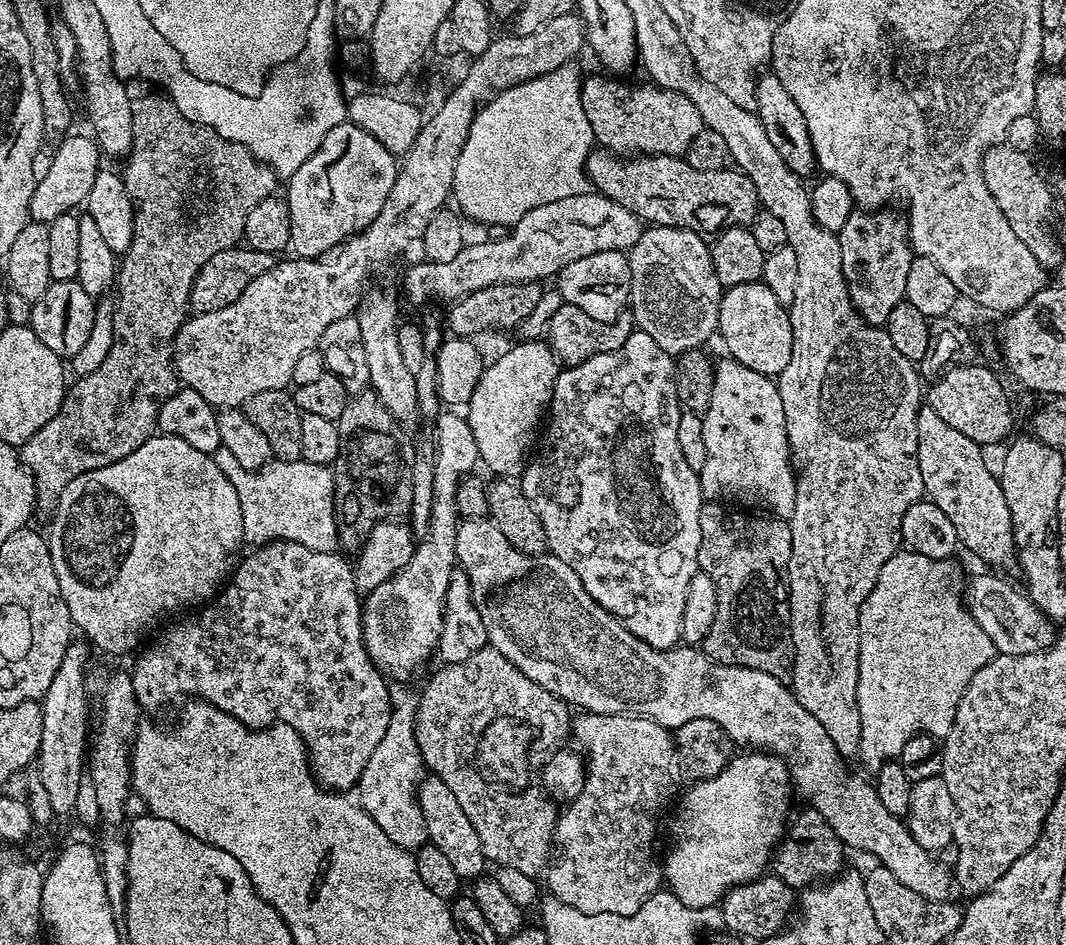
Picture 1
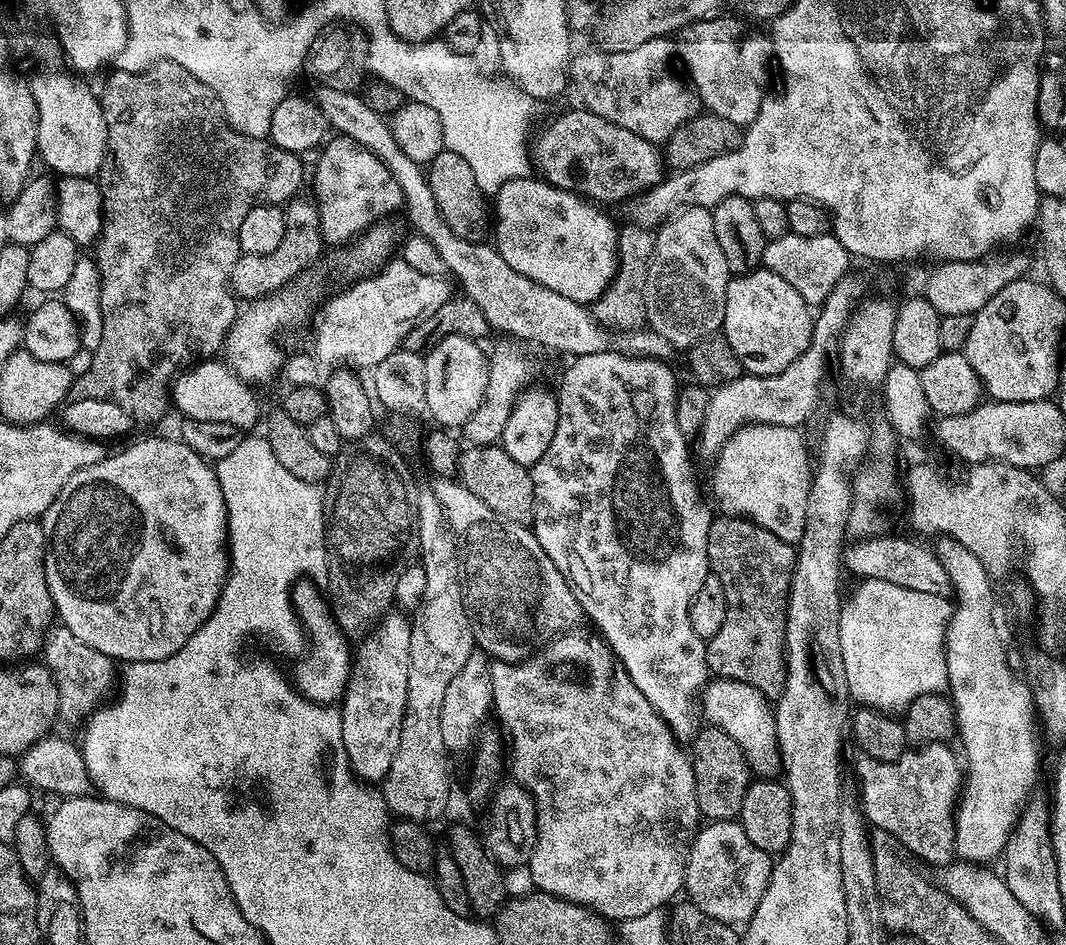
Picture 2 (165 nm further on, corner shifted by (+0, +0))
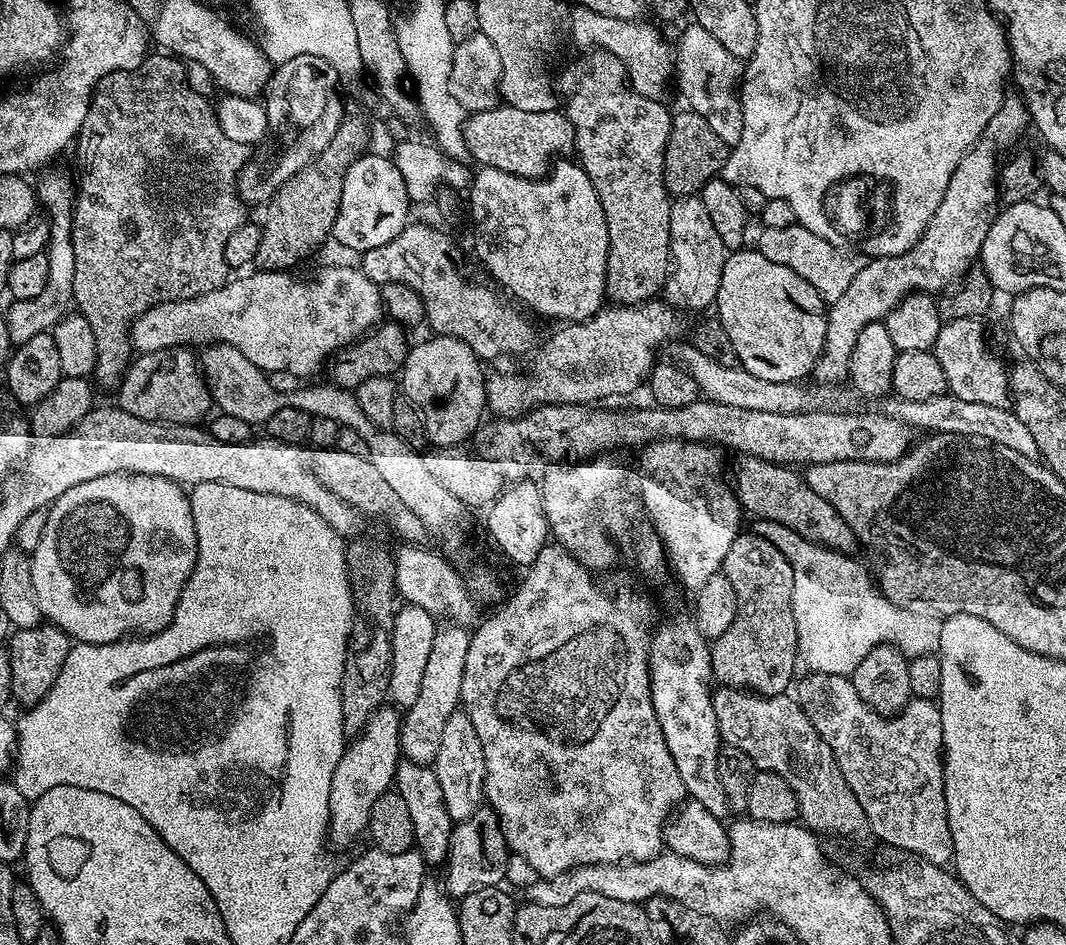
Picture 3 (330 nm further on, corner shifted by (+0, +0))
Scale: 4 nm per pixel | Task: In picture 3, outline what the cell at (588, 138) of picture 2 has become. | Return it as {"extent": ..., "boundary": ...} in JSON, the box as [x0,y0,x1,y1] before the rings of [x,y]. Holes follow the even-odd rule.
{"extent":[462,103,576,180],"boundary":[[[506,103],[485,112],[471,113],[465,119],[462,131],[467,155],[472,155],[477,165],[502,170],[527,180],[539,180],[547,176],[554,161],[567,157],[576,142],[574,126],[563,111],[531,113]]]}

